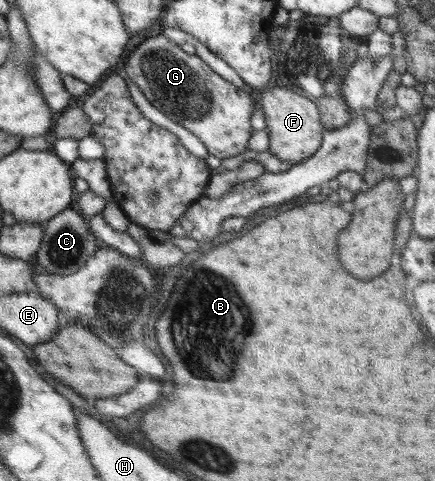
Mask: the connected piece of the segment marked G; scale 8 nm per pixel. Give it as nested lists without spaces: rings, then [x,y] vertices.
[[[165,35],[149,38],[138,45],[127,58],[124,70],[145,98],[167,119],[198,136],[209,155],[226,159],[248,149],[254,130],[250,123],[254,113],[254,99],[249,95],[250,91],[228,82],[201,58],[186,54]]]

